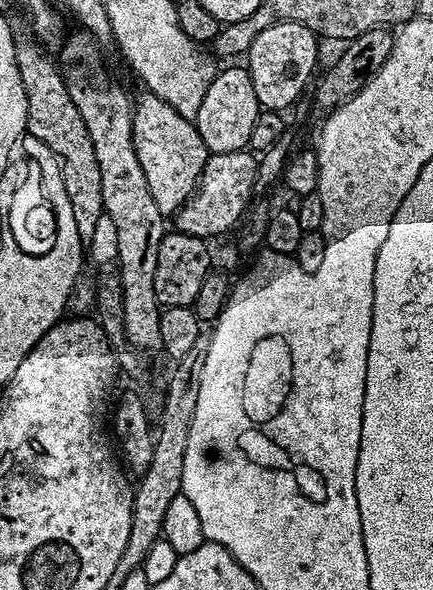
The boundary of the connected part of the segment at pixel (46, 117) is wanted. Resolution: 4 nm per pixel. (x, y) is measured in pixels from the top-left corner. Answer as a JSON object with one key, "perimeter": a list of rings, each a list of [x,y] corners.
{"perimeter":[[[18,32],[16,59],[23,79],[23,91],[27,95],[28,136],[39,139],[57,157],[57,172],[67,191],[75,217],[75,231],[79,231],[82,242],[87,243],[95,235],[95,226],[99,224],[99,215],[105,213],[103,207],[103,183],[99,172],[99,162],[95,159],[95,147],[91,147],[91,135],[87,135],[87,123],[67,91],[64,72],[49,58],[50,50],[38,41],[32,32]]]}

